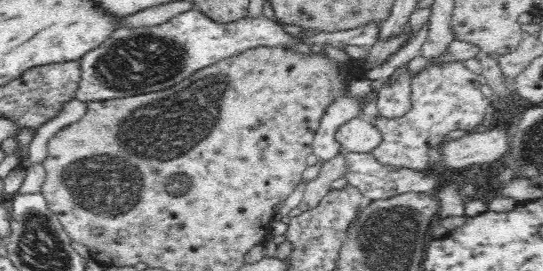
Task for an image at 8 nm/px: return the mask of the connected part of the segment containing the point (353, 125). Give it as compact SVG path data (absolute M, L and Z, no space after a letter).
M364 116L353 118L337 128L335 139L350 154L370 153L382 140L380 131Z

